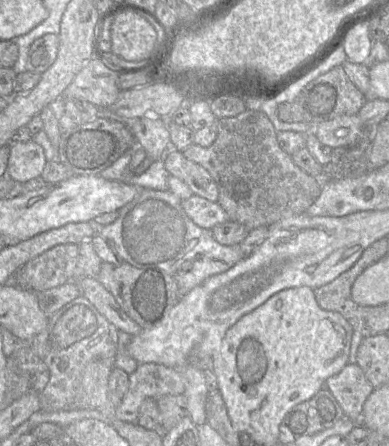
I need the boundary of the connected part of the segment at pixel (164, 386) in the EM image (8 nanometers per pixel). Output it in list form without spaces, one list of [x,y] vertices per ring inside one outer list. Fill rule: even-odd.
[[[157,363],[139,364],[129,375],[129,387],[115,409],[116,417],[124,422],[136,423],[145,399],[157,400],[164,395],[182,395],[184,392],[184,379],[178,370]]]

